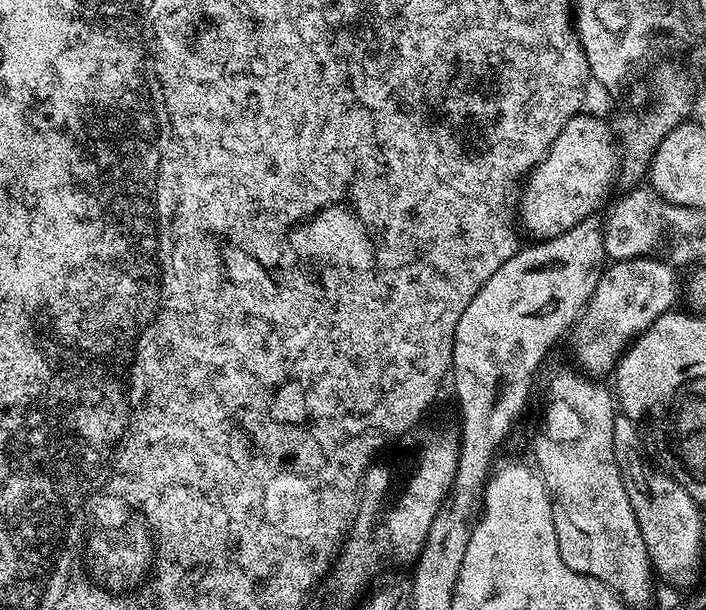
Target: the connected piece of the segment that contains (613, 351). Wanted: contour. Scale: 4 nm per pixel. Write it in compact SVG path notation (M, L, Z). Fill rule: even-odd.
M652 256L634 257L632 260L613 260L597 275L592 296L584 305L583 312L576 317L570 328L572 334L572 352L587 375L600 378L603 372L611 373L620 359L621 352L632 342L633 338L645 332L659 316L673 311L672 302L676 298L677 269L667 261Z

